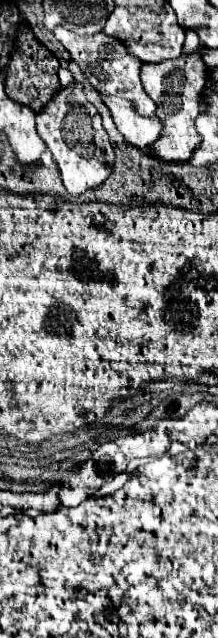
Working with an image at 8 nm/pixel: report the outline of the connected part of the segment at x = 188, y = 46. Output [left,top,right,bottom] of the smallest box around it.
[183,29,201,53]

